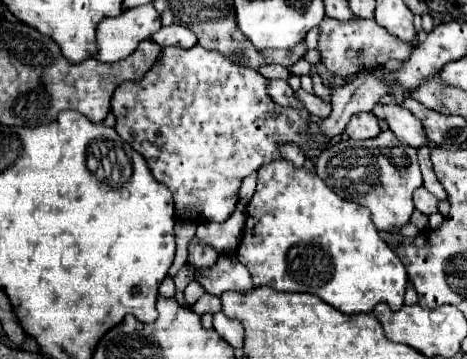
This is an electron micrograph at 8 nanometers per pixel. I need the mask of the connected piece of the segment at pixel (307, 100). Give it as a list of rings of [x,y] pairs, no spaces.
[[[298,89],[296,93],[296,99],[304,105],[304,109],[310,113],[310,115],[316,115],[316,117],[328,117],[330,115],[330,105],[324,103],[320,97],[316,97],[314,93],[306,93],[304,89]]]

